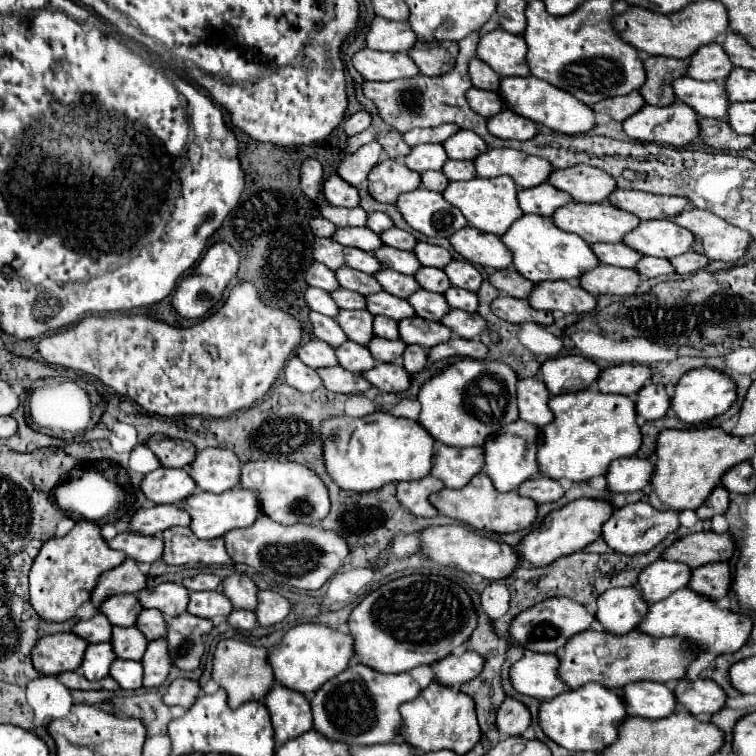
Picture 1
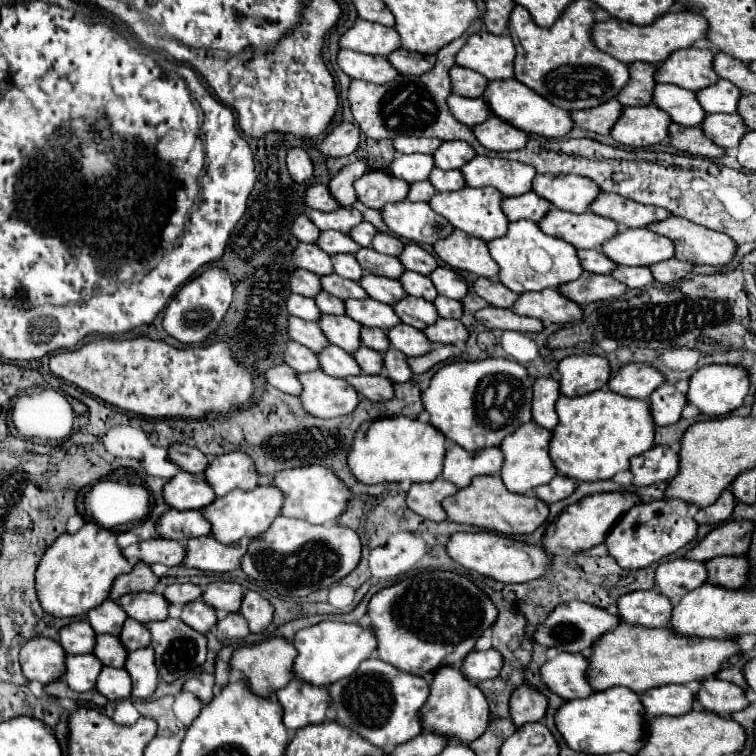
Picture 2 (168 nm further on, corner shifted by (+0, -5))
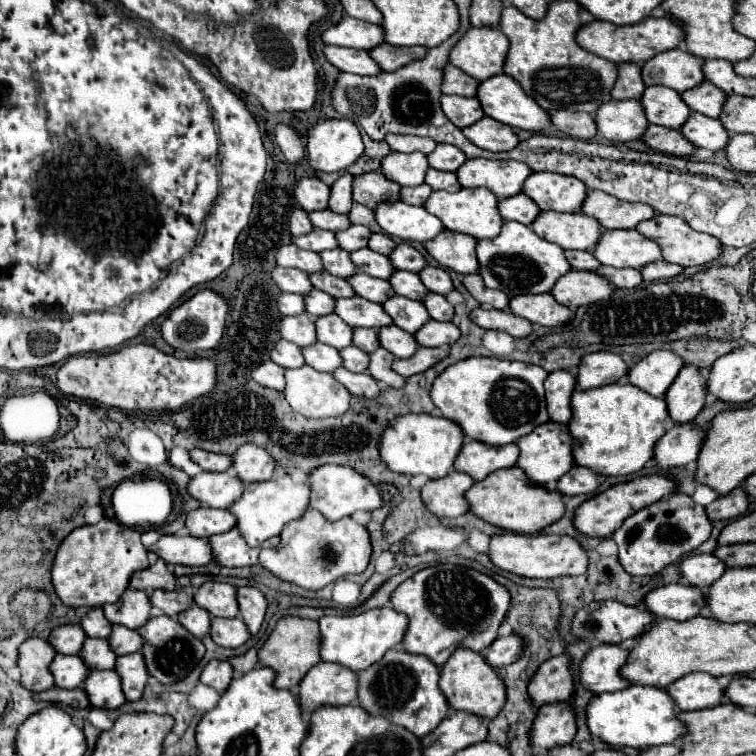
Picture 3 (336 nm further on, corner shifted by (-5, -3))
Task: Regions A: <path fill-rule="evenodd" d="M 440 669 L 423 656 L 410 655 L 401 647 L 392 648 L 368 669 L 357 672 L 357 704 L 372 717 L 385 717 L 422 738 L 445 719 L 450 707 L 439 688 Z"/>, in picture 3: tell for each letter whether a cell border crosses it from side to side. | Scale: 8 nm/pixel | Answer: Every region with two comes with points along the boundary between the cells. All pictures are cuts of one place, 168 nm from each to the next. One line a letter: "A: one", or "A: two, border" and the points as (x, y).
A: one

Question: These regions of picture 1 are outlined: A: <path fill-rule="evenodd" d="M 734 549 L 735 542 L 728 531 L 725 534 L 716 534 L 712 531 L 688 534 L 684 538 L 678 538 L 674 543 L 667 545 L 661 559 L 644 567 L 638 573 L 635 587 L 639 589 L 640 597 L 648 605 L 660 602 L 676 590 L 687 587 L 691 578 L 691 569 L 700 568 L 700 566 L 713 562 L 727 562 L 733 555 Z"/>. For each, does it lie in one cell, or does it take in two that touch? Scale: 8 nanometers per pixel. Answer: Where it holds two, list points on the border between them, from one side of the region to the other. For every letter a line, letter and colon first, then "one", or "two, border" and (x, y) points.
A: two, border (661, 559), (680, 561), (691, 568)

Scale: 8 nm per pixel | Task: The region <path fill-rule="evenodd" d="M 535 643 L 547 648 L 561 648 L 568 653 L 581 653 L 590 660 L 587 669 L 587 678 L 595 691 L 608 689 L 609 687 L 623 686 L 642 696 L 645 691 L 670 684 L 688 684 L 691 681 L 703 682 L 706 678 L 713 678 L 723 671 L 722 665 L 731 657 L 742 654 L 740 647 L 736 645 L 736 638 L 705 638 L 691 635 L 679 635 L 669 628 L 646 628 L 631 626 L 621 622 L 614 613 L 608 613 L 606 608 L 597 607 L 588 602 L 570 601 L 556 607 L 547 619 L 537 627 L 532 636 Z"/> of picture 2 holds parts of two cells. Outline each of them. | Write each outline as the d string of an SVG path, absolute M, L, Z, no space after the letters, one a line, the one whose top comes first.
M570 601L556 607L547 619L537 627L532 638L535 643L547 648L561 648L568 653L581 653L589 656L593 652L593 646L600 637L603 637L611 629L620 625L621 620L614 613L608 613L606 608L597 607L588 602Z
M620 622L618 627L600 637L589 654L587 678L595 691L623 686L642 696L645 691L670 684L703 682L723 671L722 665L742 654L736 638L705 638L679 635L669 628L646 628Z

